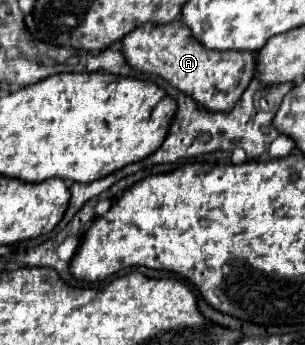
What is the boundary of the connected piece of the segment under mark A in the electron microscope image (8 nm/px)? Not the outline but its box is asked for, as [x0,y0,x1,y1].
[123,20,257,112]

